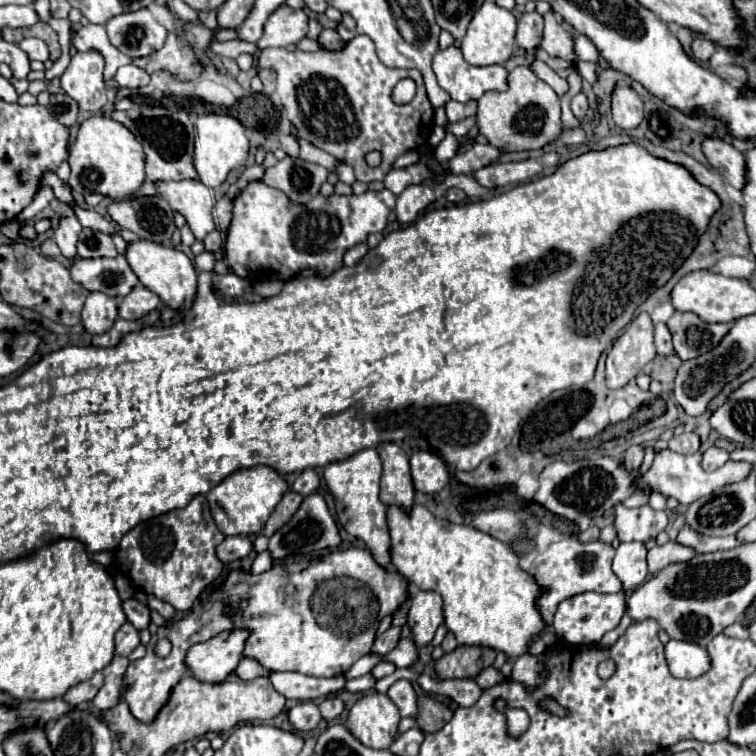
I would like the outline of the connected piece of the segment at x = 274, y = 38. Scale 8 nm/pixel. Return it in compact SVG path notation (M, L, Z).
M281 5L265 21L265 33L259 39L257 47L267 49L299 43L307 35L307 21L309 19L303 9L291 9L289 5Z

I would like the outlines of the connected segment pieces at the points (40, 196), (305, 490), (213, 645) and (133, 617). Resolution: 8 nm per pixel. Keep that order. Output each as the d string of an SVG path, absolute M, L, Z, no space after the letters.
M41 187L39 191L37 191L37 195L35 195L35 201L31 201L31 205L27 205L27 209L23 209L23 213L21 213L21 223L27 223L29 219L33 219L37 213L41 213L49 203L51 203L51 199L53 199L55 195L51 193L51 189L47 189L47 187Z
M305 469L305 471L295 479L295 483L291 485L291 491L307 497L307 495L315 493L317 487L319 487L319 477L317 477L317 473L315 473L313 469Z
M233 629L215 635L205 643L197 643L187 651L189 673L201 681L221 683L235 671L243 657L243 645L251 635L249 629Z
M129 599L123 603L123 611L127 615L127 621L133 623L137 629L147 629L151 623L151 609L137 601L137 599Z

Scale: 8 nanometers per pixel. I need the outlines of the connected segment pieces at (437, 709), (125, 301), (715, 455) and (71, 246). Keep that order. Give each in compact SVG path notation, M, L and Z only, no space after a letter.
M421 695L419 697L419 713L417 713L417 725L425 733L435 733L439 731L449 719L453 717L453 711L443 705L441 701Z
M135 285L135 289L131 289L129 295L119 299L119 317L141 319L143 315L147 315L157 307L161 307L161 299L155 293L151 293L147 287Z
M709 447L703 453L703 469L705 471L715 471L717 467L721 467L725 461L729 459L729 453L719 449L719 447Z
M63 215L55 221L53 229L55 229L53 239L57 241L61 253L71 261L77 259L77 247L75 245L77 245L77 235L81 231L81 225L79 225L77 217L75 215Z

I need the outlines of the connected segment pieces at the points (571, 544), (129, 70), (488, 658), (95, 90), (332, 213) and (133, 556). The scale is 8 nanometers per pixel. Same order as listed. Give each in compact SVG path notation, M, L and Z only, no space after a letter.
M573 537L555 541L543 553L537 553L535 561L529 567L529 575L543 589L543 593L535 601L535 607L539 609L545 627L551 627L557 605L569 597L575 597L585 591L599 591L599 593L623 591L623 583L611 571L613 557L615 557L615 547L611 543L603 543L599 539L591 543L579 543Z
M125 65L117 71L115 75L115 81L119 87L129 87L129 89L137 89L137 87L143 87L149 83L149 73L135 67L135 65Z
M459 645L451 653L445 653L437 663L435 671L441 679L475 679L481 669L493 665L495 651L489 647L467 647Z
M95 49L83 53L77 51L61 75L61 89L73 97L81 109L91 113L99 111L107 103L103 65L105 61L101 53L95 53Z
M251 181L233 201L233 219L223 243L223 261L227 267L247 279L279 279L289 281L303 269L313 269L317 275L327 277L343 267L343 255L349 247L365 243L369 233L379 233L387 225L387 215L395 207L395 195L389 189L365 191L361 195L317 195L307 205L287 201L285 193Z
M197 495L187 507L173 509L133 527L121 539L119 549L115 551L115 563L139 591L153 593L177 611L187 613L225 567L215 553L215 535L219 543L219 527L211 517L209 503L205 495Z

